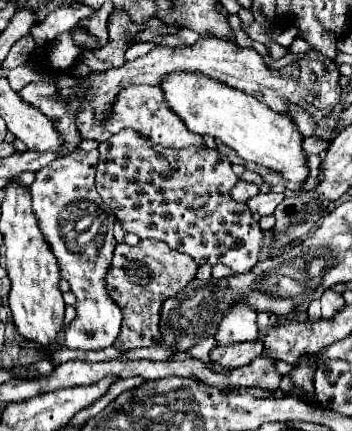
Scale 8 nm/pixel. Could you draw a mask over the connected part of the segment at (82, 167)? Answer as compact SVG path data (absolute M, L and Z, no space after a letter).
M76 148L74 152L50 162L50 166L38 170L36 180L30 186L32 212L38 218L38 226L50 250L54 250L62 278L70 284L70 290L76 296L76 318L66 328L66 346L70 350L104 350L112 346L122 322L122 312L106 294L104 284L116 246L112 234L116 218L96 192L96 164L98 150L84 152Z

